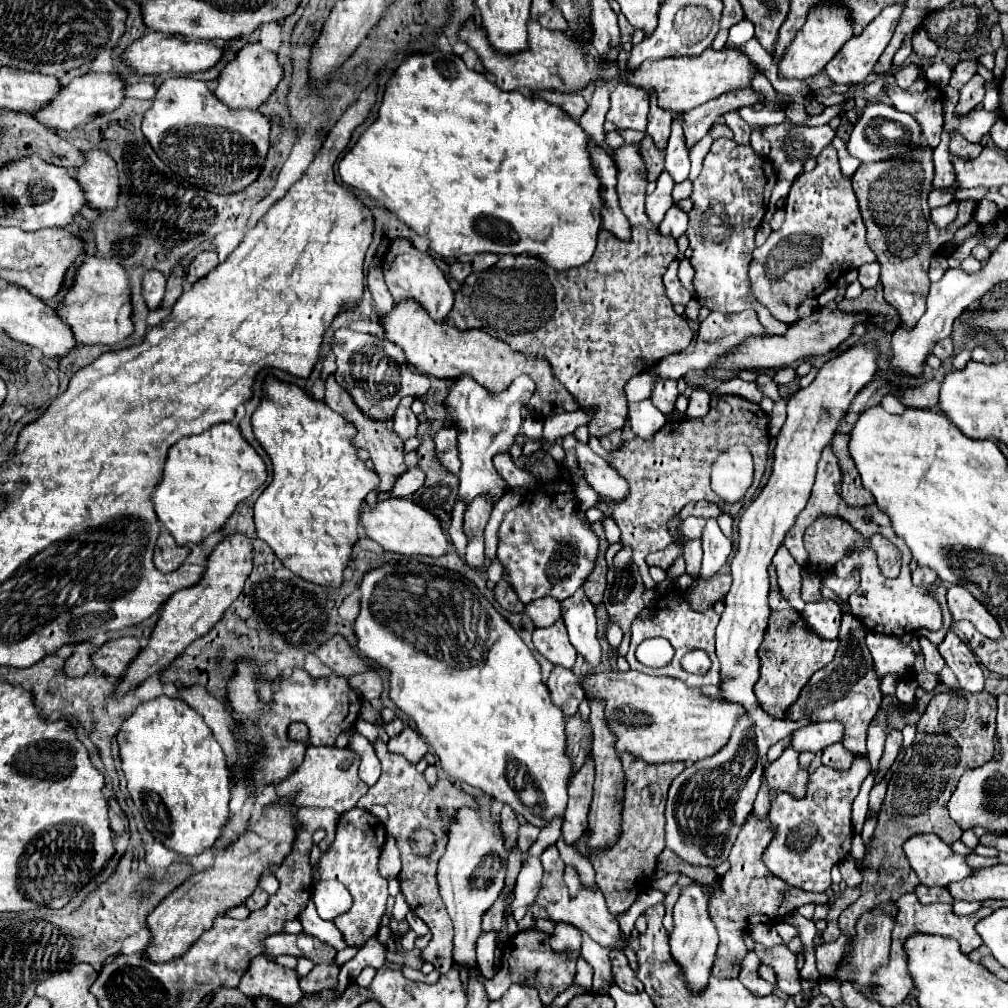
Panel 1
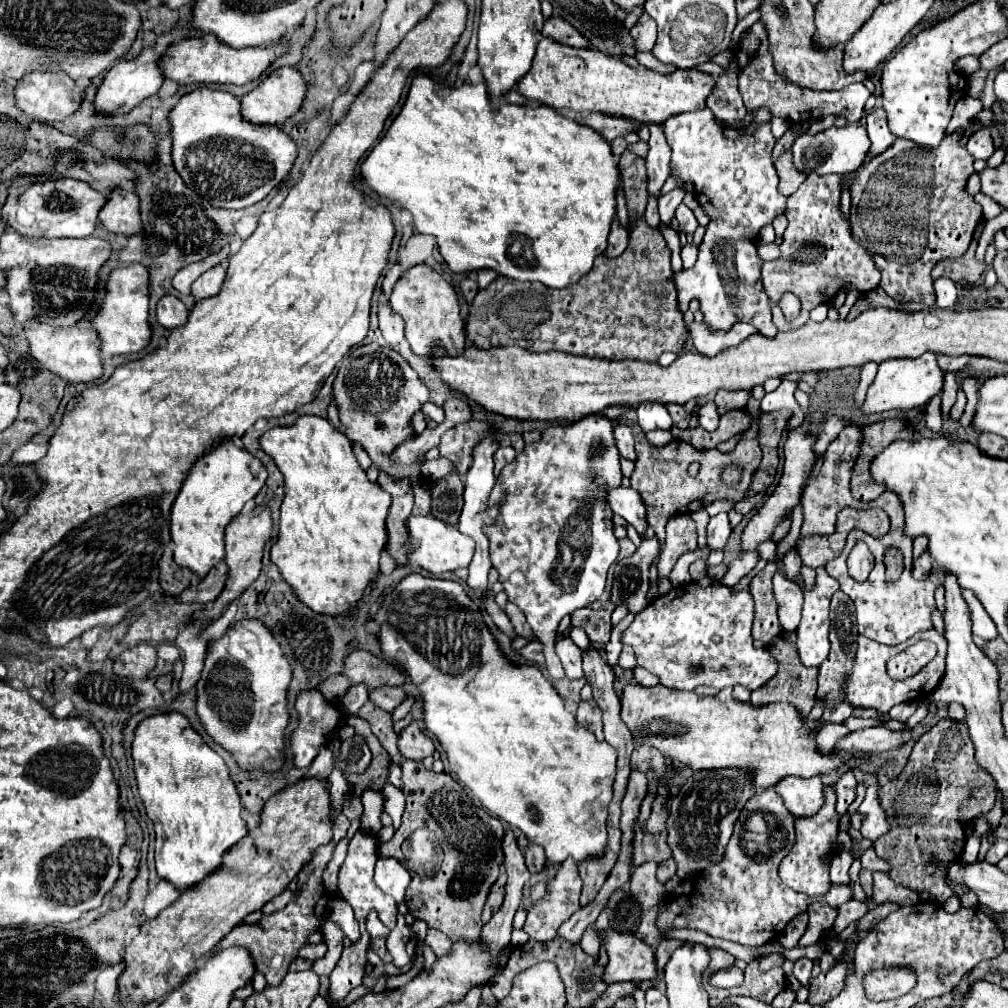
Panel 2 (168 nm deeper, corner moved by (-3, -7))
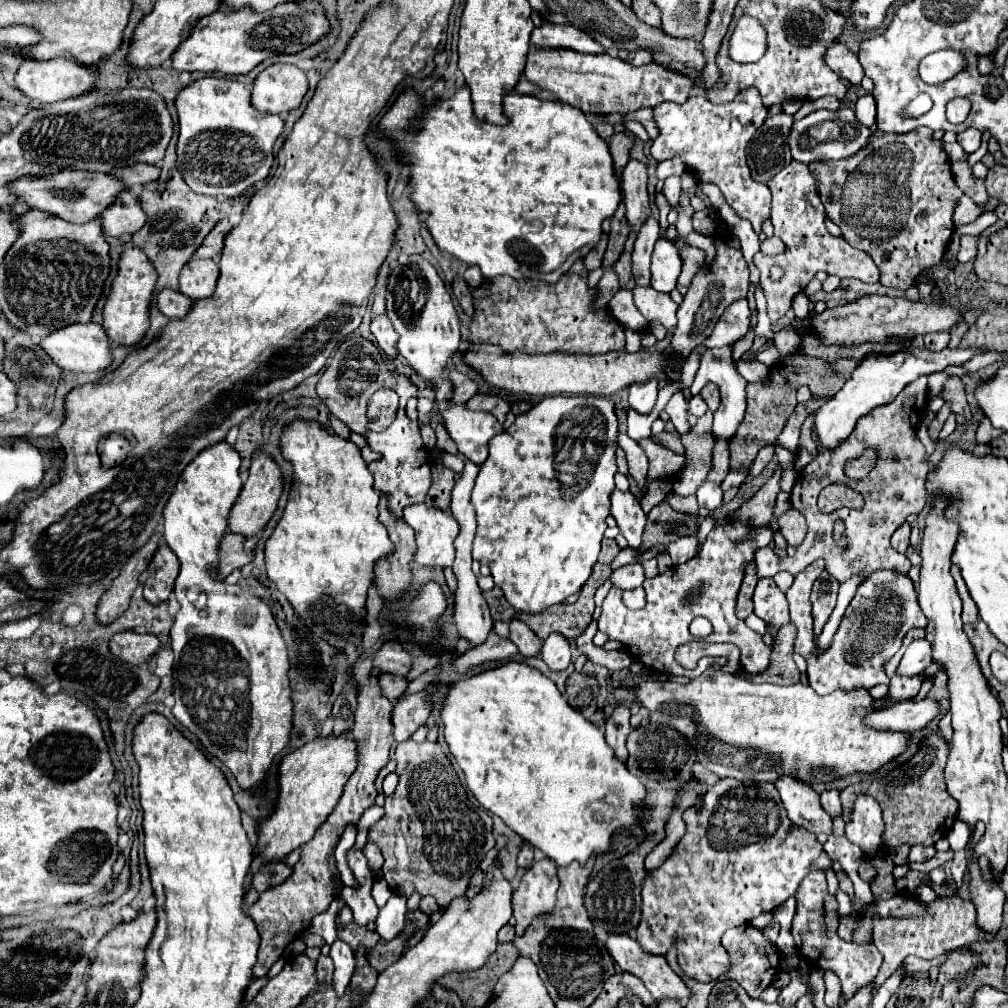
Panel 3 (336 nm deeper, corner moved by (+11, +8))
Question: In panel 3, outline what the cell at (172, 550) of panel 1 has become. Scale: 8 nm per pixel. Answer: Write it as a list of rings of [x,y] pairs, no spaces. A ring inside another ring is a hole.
[[[161,545],[149,567],[147,567],[147,577],[143,579],[143,587],[145,587],[145,599],[149,603],[161,603],[161,601],[167,601],[171,591],[173,591],[173,583],[179,575],[179,559],[177,555],[167,547],[167,545]]]

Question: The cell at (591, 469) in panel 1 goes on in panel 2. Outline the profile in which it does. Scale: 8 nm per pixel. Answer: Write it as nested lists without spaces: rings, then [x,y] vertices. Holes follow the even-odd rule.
[[[613,488],[607,494],[607,502],[611,506],[611,510],[619,516],[623,516],[635,530],[637,534],[643,538],[645,530],[647,530],[647,520],[645,520],[645,504],[643,500],[637,496],[637,492],[633,488]]]

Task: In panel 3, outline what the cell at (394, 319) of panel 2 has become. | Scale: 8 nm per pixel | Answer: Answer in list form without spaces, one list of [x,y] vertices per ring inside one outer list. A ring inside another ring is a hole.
[[[373,315],[371,319],[371,333],[377,339],[377,345],[383,349],[387,361],[397,355],[397,333],[387,315]]]

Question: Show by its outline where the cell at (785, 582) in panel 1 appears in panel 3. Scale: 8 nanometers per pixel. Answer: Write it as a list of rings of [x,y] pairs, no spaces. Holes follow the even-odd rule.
[[[771,577],[759,579],[759,583],[755,587],[753,601],[755,601],[755,615],[773,627],[773,635],[777,633],[777,629],[781,625],[789,623],[787,599],[779,591],[779,587],[775,585],[775,581]]]

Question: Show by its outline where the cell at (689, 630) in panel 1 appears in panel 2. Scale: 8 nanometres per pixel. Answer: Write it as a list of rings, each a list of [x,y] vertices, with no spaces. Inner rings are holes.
[[[705,576],[653,600],[625,628],[621,642],[635,650],[637,666],[657,674],[667,688],[693,690],[703,684],[723,690],[741,684],[749,690],[757,690],[777,674],[779,664],[769,656],[767,648],[753,646],[751,622],[753,596],[749,586],[733,592],[731,586]],[[715,634],[721,636],[719,644],[711,640]],[[693,668],[701,668],[701,672],[693,674]]]

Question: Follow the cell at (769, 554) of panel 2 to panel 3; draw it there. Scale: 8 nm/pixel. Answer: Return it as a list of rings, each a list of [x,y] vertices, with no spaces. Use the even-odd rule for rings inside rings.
[[[919,377],[917,381],[909,383],[899,395],[895,401],[887,403],[887,405],[881,405],[873,411],[869,411],[865,417],[861,417],[853,429],[853,433],[841,441],[835,449],[823,449],[821,443],[817,441],[817,435],[815,435],[815,443],[817,443],[817,457],[803,469],[799,471],[797,475],[797,481],[795,481],[795,487],[791,491],[791,499],[793,499],[793,507],[797,511],[801,511],[805,517],[807,517],[807,525],[809,525],[809,531],[807,531],[807,537],[803,539],[803,543],[797,547],[797,553],[795,557],[779,557],[775,555],[774,550],[769,547],[763,547],[763,549],[757,549],[755,553],[755,561],[757,561],[757,575],[759,577],[773,577],[777,571],[789,571],[789,573],[799,573],[801,569],[805,569],[809,563],[817,561],[817,559],[823,559],[825,565],[827,565],[827,571],[839,581],[839,583],[845,583],[847,579],[851,577],[859,577],[861,581],[865,581],[871,573],[879,571],[879,569],[889,569],[889,571],[895,571],[895,573],[901,573],[901,575],[907,575],[909,569],[911,569],[911,561],[893,551],[889,539],[893,535],[893,531],[907,519],[907,515],[911,513],[921,513],[927,499],[925,499],[925,473],[929,471],[929,459],[927,459],[927,451],[925,447],[915,439],[915,431],[917,431],[917,425],[921,421],[921,415],[925,413],[923,407],[927,407],[929,403],[929,395],[927,395],[927,377]],[[867,447],[873,447],[877,449],[879,453],[879,461],[875,465],[875,469],[869,473],[867,479],[861,479],[861,481],[853,481],[853,479],[847,479],[845,473],[843,473],[843,465],[845,461],[853,459],[855,455],[863,453],[863,449]],[[831,483],[845,483],[849,487],[859,487],[859,493],[865,497],[865,507],[863,509],[837,509],[833,513],[821,513],[817,509],[817,495],[823,487],[831,485]],[[835,519],[843,519],[845,521],[845,543],[843,545],[835,545],[833,539],[831,539],[831,531],[833,531],[833,521]]]

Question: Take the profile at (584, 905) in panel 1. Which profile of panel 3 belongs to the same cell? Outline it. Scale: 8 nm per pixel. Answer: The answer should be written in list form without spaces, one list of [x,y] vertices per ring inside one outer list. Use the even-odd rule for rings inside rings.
[[[627,933],[609,935],[609,955],[623,971],[639,977],[651,991],[655,1001],[661,1001],[665,997],[685,1001],[689,997],[689,989],[669,967],[665,957],[643,951],[641,945]]]

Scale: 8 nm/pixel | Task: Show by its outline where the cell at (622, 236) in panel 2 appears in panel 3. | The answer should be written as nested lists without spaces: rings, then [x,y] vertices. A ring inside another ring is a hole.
[[[603,233],[601,239],[599,239],[599,243],[597,243],[597,245],[587,253],[587,257],[585,257],[585,267],[587,267],[589,271],[593,271],[593,269],[597,269],[597,267],[601,265],[601,259],[603,259],[605,247],[607,247],[607,235]]]

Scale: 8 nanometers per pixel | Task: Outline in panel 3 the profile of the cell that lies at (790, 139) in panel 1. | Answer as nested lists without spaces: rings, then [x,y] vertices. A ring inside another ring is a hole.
[[[845,107],[839,111],[813,111],[809,113],[805,119],[795,121],[789,133],[789,149],[793,159],[801,161],[801,163],[813,163],[813,161],[827,161],[827,159],[845,159],[853,153],[857,153],[857,149],[867,145],[871,131],[861,125],[855,119],[853,109]]]

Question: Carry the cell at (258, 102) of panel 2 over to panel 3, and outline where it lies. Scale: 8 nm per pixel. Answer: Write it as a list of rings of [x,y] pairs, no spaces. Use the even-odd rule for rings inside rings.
[[[275,63],[263,69],[253,81],[251,103],[263,113],[287,113],[297,109],[307,93],[305,73],[287,63]]]

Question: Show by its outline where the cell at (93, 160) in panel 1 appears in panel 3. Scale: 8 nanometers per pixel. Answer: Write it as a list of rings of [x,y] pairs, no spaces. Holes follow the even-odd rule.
[[[121,191],[121,195],[113,201],[113,205],[107,205],[101,213],[101,225],[103,225],[103,231],[107,235],[113,235],[113,237],[119,237],[123,233],[135,233],[137,229],[141,229],[141,225],[145,223],[145,213],[139,205],[139,199],[135,199],[129,191]]]

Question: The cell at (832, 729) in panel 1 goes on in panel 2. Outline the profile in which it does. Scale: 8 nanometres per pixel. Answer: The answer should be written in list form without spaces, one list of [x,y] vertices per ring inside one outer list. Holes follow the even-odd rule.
[[[873,726],[865,730],[855,730],[849,736],[841,738],[835,748],[839,750],[865,750],[865,752],[887,752],[897,750],[907,744],[913,736],[913,730],[905,726],[903,730],[889,730],[887,726]]]

